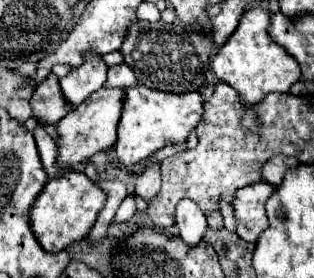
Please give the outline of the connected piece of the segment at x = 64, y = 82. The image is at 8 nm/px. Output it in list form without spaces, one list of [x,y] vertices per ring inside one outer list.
[[[84,51],[84,63],[78,67],[72,67],[72,71],[60,79],[60,87],[64,91],[64,97],[72,103],[84,103],[94,91],[104,87],[106,83],[106,63],[102,61],[102,55],[96,51]]]

